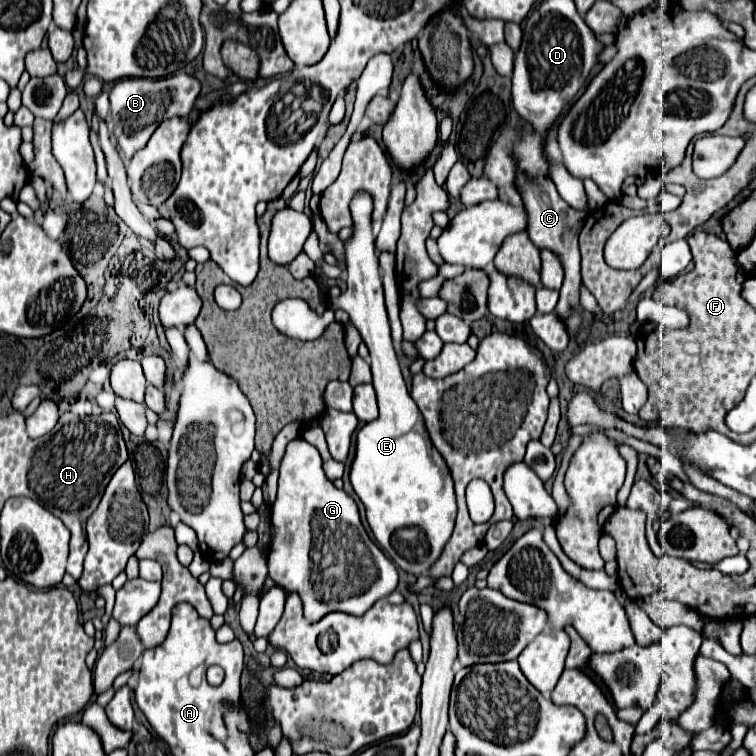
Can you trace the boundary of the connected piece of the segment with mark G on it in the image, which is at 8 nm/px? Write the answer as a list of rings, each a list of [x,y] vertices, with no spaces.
[[[295,438],[287,444],[277,500],[271,506],[271,520],[273,542],[267,560],[269,576],[287,592],[301,596],[303,612],[309,622],[317,622],[323,614],[335,610],[363,616],[377,600],[397,588],[397,568],[367,536],[355,500],[345,490],[333,486],[323,472],[317,448],[303,438]]]

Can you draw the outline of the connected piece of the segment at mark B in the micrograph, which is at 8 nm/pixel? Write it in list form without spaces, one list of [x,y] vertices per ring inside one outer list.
[[[177,74],[163,80],[143,80],[143,78],[125,78],[115,82],[109,92],[111,116],[113,116],[113,136],[121,148],[121,152],[131,158],[137,150],[141,150],[159,122],[167,118],[187,118],[195,106],[201,84],[195,76]]]

